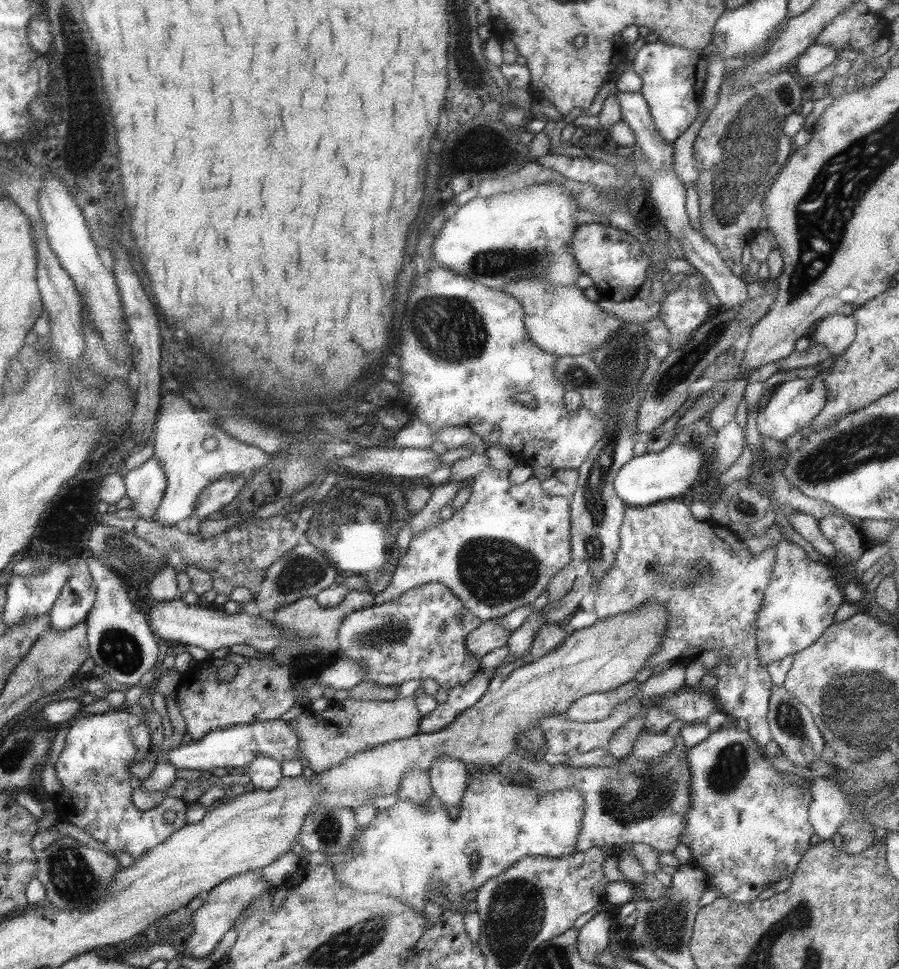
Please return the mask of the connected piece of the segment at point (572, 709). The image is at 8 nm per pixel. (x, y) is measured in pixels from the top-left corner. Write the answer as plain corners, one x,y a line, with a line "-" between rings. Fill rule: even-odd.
631,679
628,683
617,686
613,691
593,693
574,701
564,712
571,722
592,723
603,720
612,710
627,698
637,693
639,683

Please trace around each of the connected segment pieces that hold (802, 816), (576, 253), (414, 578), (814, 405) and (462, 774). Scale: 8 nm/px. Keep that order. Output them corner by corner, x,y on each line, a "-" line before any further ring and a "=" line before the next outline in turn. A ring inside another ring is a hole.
735,725
713,731
705,740
689,748
686,752
686,763
690,772
690,803
689,810
684,814
684,827
679,835
679,844
684,844
691,850
691,865
700,868
708,876
708,888
715,890
717,897
723,896
736,903
748,903
767,894
775,882
790,877
801,855
808,849
809,837
812,834
812,828
807,820
810,790
807,787
789,785
783,777
777,775
777,770
763,756
762,751
758,750
748,732
738,729
=
581,224
574,230
572,253
580,272
591,278
601,298
613,302
636,298
638,288
645,280
649,257
641,251
635,237
609,224
=
488,466
474,476
473,484
469,491
469,497
467,502
461,506
461,509
453,510
449,519
445,521
437,520
435,524
426,528
421,534
411,538
408,543
407,551
399,557
399,562
397,562
397,566
395,566
393,570
393,575
391,576
387,588
381,590
379,594
373,595
374,605
393,602
393,600
397,599
401,594
426,583
438,583
445,586
445,588
447,588
461,604
480,621
480,623
498,620
501,616
508,614
508,612
511,612
514,608
531,605
535,599
546,590
547,584
551,581
551,576
557,574
563,567
571,563
569,511
568,500
563,498
563,496
549,496
545,494
540,487
540,481
535,479
535,477
531,476
527,480
521,481
521,484
518,484
518,480
513,481
510,478
510,473
508,471
499,471
=
815,377
809,379
795,378
776,386
769,397
765,408
756,418
756,427
760,436
773,438
778,442
784,442
794,432
801,430
823,408
826,399
826,390
823,380
=
443,755
434,758
427,773
432,795
439,799
446,813
455,818
460,811
469,771
462,762

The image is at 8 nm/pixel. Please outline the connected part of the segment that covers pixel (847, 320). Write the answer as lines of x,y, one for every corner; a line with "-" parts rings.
832,314
815,324
809,338
824,346
830,356
839,356
851,344
854,334
855,323
850,316

